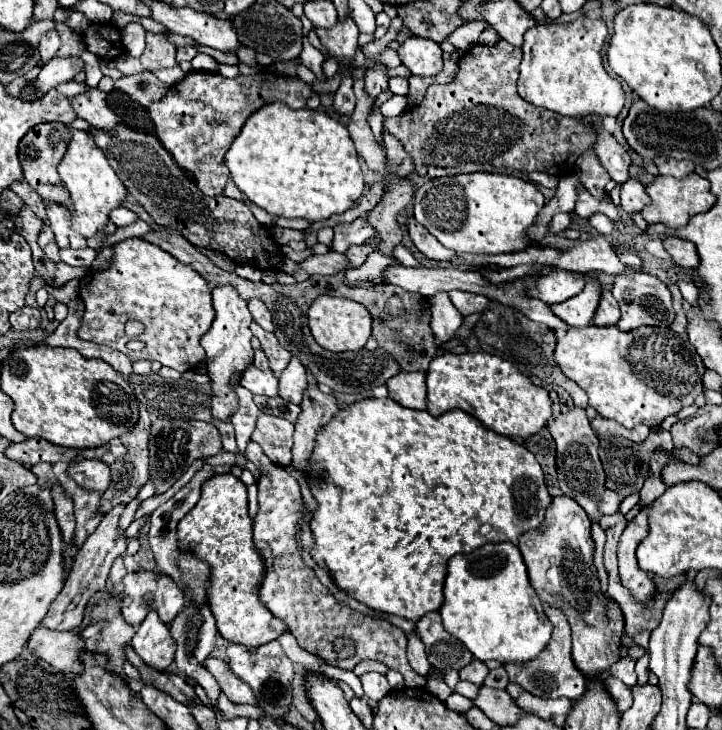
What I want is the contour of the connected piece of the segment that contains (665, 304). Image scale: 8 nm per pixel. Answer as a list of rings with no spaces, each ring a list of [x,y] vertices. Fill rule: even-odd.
[[[634,273],[634,275],[618,275],[612,285],[612,295],[620,305],[622,319],[618,323],[620,331],[634,331],[642,325],[650,327],[670,327],[674,321],[672,309],[672,295],[668,287],[654,275],[648,273]]]

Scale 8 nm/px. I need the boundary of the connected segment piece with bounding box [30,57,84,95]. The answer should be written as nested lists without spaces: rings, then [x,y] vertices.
[[[56,57],[56,59],[50,59],[50,61],[40,69],[38,77],[30,81],[30,85],[36,87],[36,91],[38,91],[40,95],[46,95],[46,93],[48,93],[50,89],[54,89],[56,85],[70,81],[70,79],[76,75],[76,71],[80,71],[82,67],[84,67],[84,63],[82,63],[82,59],[78,59],[78,57],[66,57],[66,59],[58,59],[58,57]]]

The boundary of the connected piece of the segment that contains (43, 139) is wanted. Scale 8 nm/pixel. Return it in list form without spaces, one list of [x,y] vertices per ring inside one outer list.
[[[42,123],[38,127],[32,127],[26,133],[26,137],[20,141],[20,163],[24,169],[24,179],[30,183],[32,189],[38,191],[38,195],[44,201],[56,201],[56,203],[72,207],[70,193],[66,191],[66,187],[64,187],[64,183],[56,171],[60,159],[66,153],[68,141],[70,141],[70,129],[62,123]]]

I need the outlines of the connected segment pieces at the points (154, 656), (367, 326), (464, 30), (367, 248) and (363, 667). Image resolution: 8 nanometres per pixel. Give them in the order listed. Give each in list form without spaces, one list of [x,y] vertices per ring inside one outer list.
[[[156,611],[146,615],[130,643],[142,661],[152,669],[164,671],[174,661],[176,641],[172,639],[168,625],[158,619]]]
[[[328,295],[318,297],[308,311],[308,325],[316,343],[332,353],[358,351],[366,345],[366,341],[372,335],[372,317],[368,309],[356,301],[342,297],[328,297]]]
[[[473,22],[473,23],[464,23],[462,27],[458,27],[450,37],[448,41],[458,49],[458,51],[468,51],[470,47],[478,45],[478,37],[484,29],[490,29],[488,23],[483,22]]]
[[[364,243],[364,245],[352,245],[352,247],[346,251],[350,268],[357,268],[362,265],[362,263],[368,259],[368,255],[370,255],[370,253],[374,253],[374,251],[376,251],[376,247],[374,247],[372,243]]]
[[[365,660],[365,661],[360,661],[354,669],[352,669],[358,677],[360,675],[364,675],[364,673],[368,673],[368,671],[376,671],[380,674],[386,674],[386,671],[388,671],[388,667],[384,665],[384,663],[380,663],[380,661],[376,660]]]

